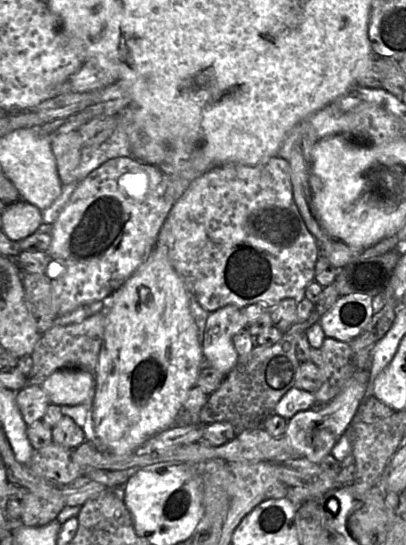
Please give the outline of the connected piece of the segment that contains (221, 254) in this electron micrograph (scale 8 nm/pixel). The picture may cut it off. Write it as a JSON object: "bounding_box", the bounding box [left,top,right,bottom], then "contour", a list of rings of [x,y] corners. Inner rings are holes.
{"bounding_box":[156,156,320,311],"contour":[[[278,156],[267,158],[254,166],[221,165],[194,179],[170,209],[156,243],[167,247],[168,258],[173,269],[184,280],[191,296],[207,311],[214,311],[228,305],[244,309],[254,303],[272,308],[285,298],[295,298],[298,303],[304,298],[305,288],[314,280],[315,265],[320,256],[319,243],[308,230],[293,197],[290,165],[285,158]]]}

